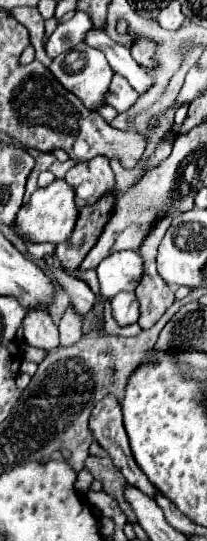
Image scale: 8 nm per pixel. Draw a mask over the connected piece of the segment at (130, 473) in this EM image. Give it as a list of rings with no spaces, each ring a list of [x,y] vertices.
[[[104,398],[104,402],[96,406],[90,418],[90,430],[98,440],[98,444],[110,454],[114,466],[124,474],[124,478],[132,486],[138,486],[140,490],[144,490],[144,494],[154,498],[158,494],[158,488],[152,486],[152,482],[144,476],[144,472],[140,470],[140,466],[132,456],[130,442],[122,424],[120,404],[116,398]]]

